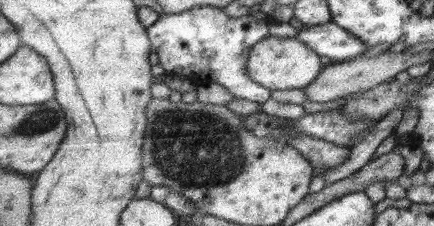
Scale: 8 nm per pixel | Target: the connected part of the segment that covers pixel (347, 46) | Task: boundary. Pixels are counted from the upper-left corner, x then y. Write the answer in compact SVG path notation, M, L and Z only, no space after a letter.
M327 22L318 26L303 25L297 30L296 38L306 43L320 56L327 56L332 60L349 61L360 54L364 54L369 47L335 22Z

